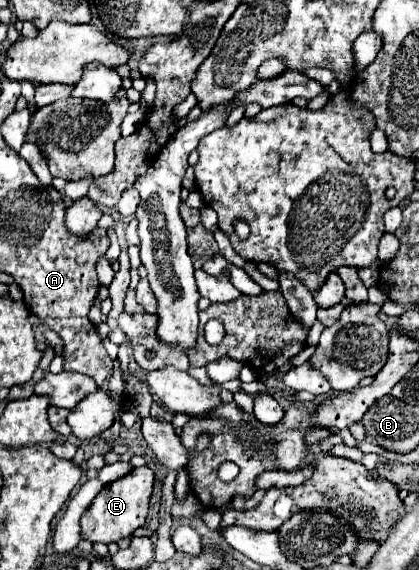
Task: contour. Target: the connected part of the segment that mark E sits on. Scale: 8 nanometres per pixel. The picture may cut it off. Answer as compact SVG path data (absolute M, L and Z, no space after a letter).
M141 466L141 468L133 468L123 478L105 484L103 490L91 502L91 506L81 516L81 538L89 542L111 544L111 542L119 542L125 536L131 536L137 528L141 528L149 512L153 480L155 480L153 470L149 466Z

